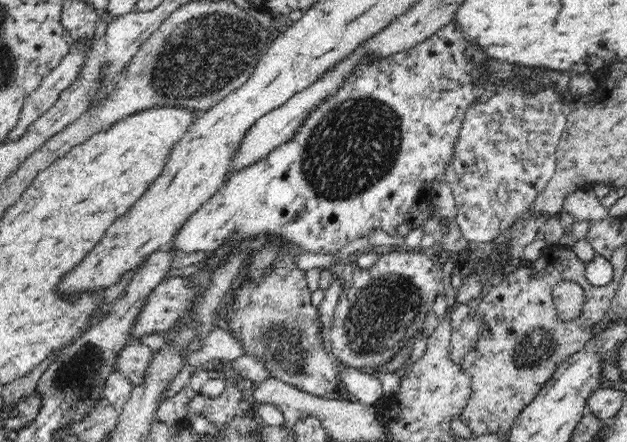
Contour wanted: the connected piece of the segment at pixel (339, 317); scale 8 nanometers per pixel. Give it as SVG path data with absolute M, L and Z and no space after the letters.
M398 249L375 260L367 269L353 268L354 284L339 295L334 311L333 325L329 328L331 358L340 359L346 367L368 372L370 368L383 366L396 355L424 326L424 319L442 292L442 263L437 255L421 249Z

